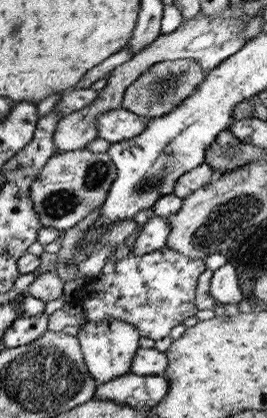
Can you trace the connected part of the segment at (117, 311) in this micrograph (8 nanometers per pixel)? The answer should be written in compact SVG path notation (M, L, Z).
M168 246L141 256L107 261L102 275L81 282L73 301L82 306L87 321L116 319L136 327L142 337L154 341L166 337L184 319L196 315L194 297L198 277L206 270L202 258L192 258Z

